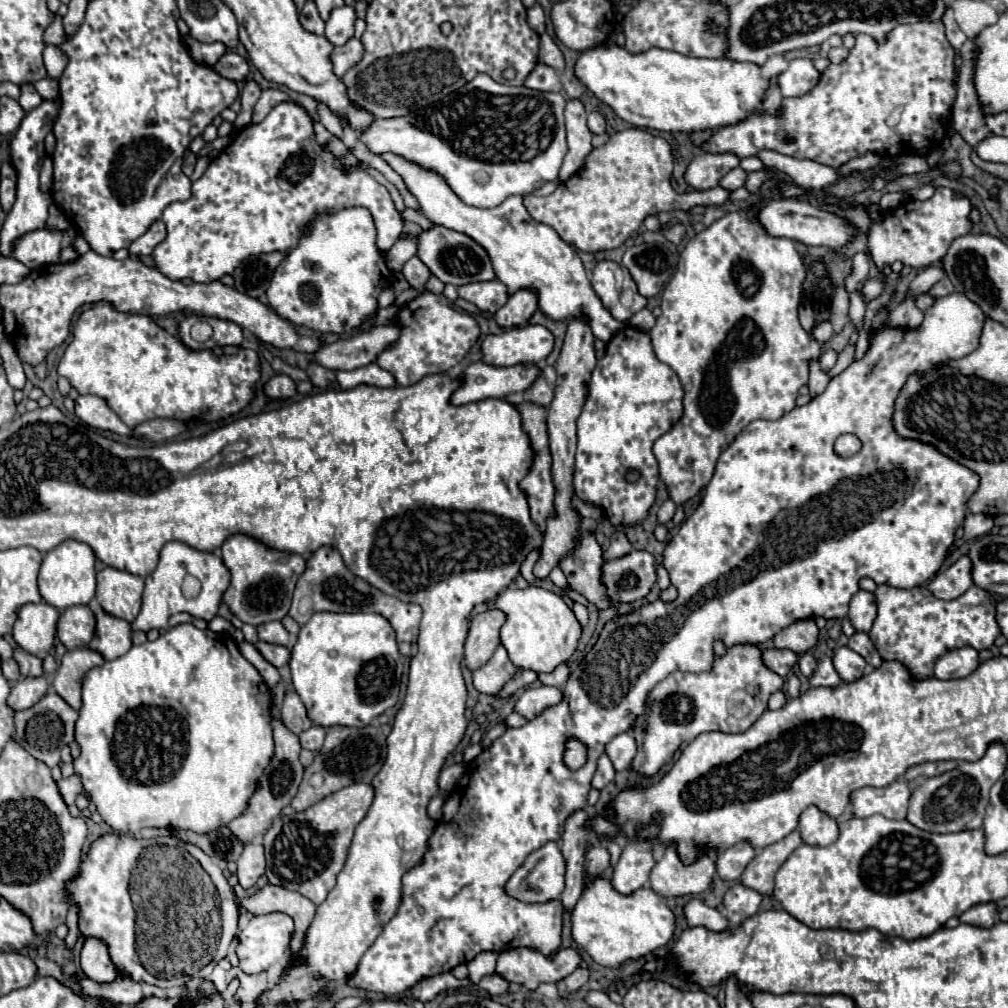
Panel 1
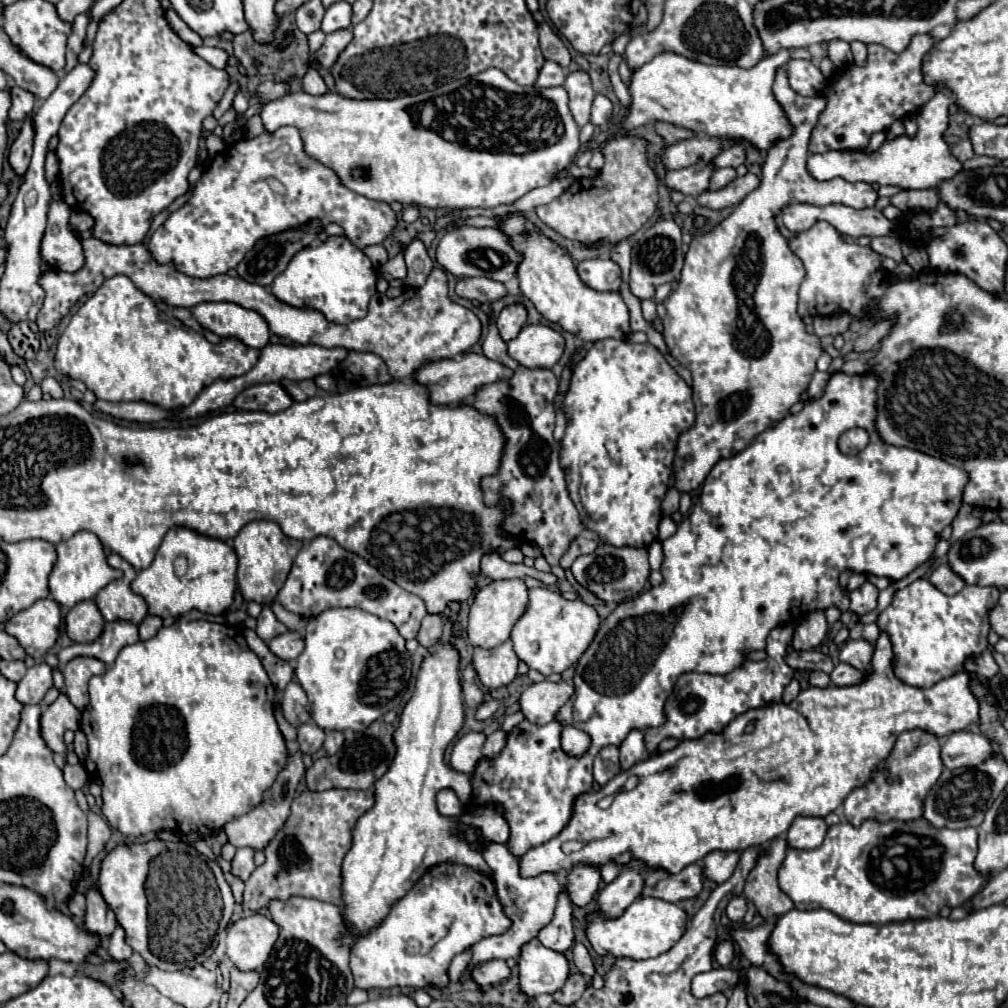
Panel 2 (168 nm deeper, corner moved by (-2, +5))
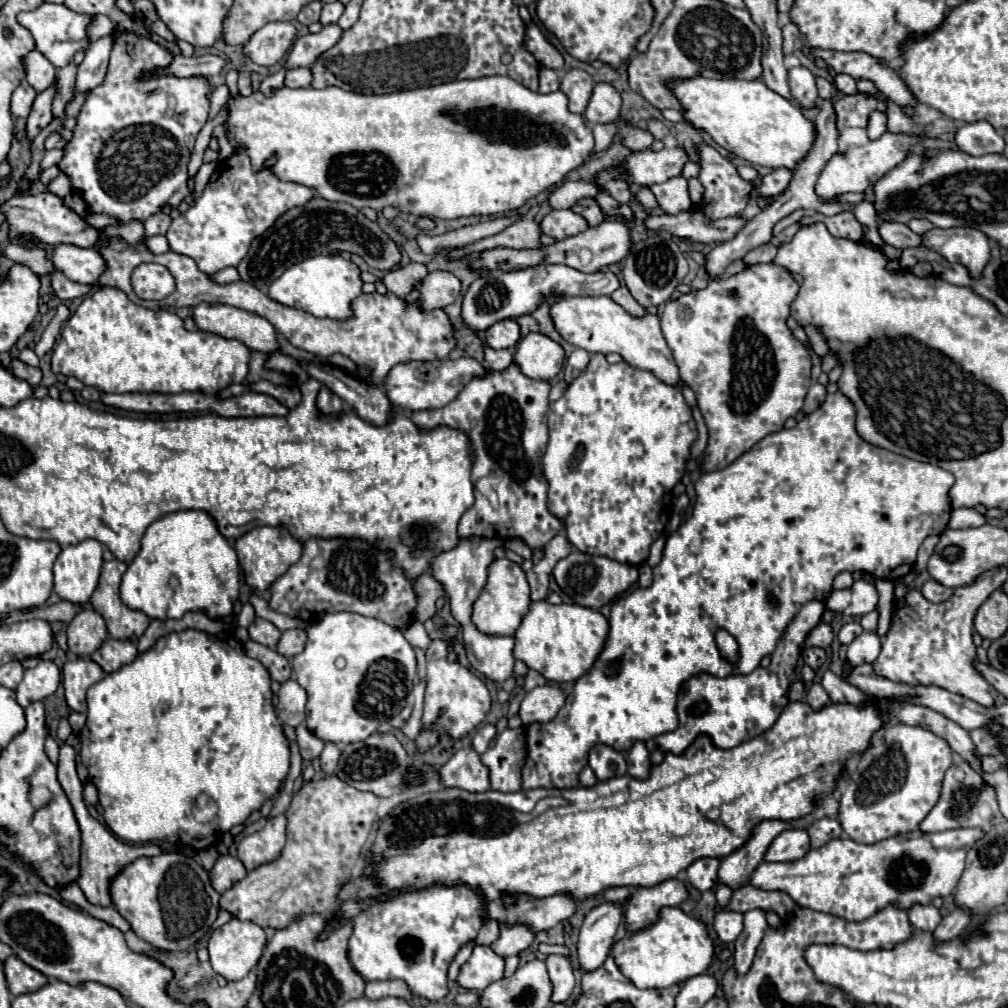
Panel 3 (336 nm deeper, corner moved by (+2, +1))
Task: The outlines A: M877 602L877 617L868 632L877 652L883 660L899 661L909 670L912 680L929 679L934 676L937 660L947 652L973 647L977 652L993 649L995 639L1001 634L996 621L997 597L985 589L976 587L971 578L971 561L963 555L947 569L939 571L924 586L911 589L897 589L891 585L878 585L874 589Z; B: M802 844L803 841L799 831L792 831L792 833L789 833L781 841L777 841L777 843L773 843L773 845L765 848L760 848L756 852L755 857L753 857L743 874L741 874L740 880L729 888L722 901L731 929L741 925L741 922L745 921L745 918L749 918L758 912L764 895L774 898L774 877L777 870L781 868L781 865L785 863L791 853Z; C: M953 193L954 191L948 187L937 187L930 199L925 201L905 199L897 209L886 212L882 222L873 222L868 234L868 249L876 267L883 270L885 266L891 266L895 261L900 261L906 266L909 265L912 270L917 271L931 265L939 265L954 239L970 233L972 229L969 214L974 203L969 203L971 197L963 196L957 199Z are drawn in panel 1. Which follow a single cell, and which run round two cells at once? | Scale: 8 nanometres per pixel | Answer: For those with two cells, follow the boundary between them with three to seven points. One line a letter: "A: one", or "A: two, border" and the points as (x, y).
A: two, border (925, 584), (928, 590), (935, 596), (947, 600), (955, 598), (969, 586), (973, 585)
B: two, border (739, 880), (744, 886), (752, 888), (763, 895)
C: one

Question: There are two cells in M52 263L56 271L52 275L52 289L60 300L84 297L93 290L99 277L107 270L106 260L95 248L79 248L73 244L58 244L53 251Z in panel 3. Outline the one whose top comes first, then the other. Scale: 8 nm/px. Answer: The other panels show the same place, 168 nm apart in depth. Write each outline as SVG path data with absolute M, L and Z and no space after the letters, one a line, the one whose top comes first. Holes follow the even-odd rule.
M58 244L53 251L52 263L69 280L93 287L108 267L103 255L94 247L79 248L73 244Z
M56 270L52 275L52 289L60 300L74 300L77 297L84 297L93 290L92 285L79 284L65 277L61 270Z

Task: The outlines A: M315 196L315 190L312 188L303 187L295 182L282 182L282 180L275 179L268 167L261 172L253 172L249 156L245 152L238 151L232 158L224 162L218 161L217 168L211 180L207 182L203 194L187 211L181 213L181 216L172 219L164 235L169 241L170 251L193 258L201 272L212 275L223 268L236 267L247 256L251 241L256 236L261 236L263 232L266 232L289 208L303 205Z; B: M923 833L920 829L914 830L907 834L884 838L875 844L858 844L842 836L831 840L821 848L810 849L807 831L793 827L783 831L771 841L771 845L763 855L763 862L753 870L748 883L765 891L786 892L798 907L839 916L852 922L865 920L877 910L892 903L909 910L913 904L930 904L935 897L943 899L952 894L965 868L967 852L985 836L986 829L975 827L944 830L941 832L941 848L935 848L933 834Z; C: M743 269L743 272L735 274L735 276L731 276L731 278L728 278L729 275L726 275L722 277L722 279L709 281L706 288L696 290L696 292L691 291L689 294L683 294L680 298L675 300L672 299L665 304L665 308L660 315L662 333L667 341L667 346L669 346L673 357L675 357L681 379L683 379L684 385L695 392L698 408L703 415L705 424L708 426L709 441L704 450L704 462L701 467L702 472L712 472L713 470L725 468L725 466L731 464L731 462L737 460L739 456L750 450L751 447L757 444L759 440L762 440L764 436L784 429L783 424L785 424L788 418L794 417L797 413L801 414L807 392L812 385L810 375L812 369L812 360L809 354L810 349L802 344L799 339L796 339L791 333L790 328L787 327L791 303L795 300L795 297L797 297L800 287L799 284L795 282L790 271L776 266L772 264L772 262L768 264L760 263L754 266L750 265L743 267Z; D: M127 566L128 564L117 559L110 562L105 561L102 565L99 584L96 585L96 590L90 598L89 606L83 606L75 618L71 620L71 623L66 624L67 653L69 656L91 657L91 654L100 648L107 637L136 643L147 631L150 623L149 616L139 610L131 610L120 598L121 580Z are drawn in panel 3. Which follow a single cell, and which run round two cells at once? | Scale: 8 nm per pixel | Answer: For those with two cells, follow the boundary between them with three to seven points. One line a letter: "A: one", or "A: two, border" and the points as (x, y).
A: one
B: two, border (809, 848), (805, 855), (793, 861), (763, 861)
C: one
D: two, border (89, 606), (103, 618), (108, 636)

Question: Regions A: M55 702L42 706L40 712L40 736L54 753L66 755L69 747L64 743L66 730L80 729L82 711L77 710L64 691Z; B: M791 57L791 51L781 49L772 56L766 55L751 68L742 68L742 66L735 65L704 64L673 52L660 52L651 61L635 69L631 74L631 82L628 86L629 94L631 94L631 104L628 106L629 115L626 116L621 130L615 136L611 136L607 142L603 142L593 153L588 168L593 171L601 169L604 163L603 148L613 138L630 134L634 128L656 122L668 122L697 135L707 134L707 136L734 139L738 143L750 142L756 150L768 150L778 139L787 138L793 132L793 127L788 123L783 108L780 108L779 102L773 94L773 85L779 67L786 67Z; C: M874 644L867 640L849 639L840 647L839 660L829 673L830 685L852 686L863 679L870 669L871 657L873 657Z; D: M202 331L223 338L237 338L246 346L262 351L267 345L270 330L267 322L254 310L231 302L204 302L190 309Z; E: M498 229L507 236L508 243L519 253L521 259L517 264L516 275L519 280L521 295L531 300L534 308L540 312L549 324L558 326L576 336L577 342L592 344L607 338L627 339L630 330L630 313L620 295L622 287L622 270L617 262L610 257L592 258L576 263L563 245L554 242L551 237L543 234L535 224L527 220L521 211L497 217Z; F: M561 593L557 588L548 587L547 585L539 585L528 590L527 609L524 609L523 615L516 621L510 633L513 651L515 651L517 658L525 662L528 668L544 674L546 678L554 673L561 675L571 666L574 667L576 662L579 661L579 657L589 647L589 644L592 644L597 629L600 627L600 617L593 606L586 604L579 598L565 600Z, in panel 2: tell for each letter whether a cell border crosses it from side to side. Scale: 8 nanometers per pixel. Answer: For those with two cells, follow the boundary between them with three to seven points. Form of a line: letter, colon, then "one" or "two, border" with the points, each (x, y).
A: one
B: one
C: two, border (840, 662), (848, 663), (864, 673)
D: one
E: two, border (576, 263), (576, 271), (585, 283), (594, 289), (616, 291), (619, 293)
F: one

